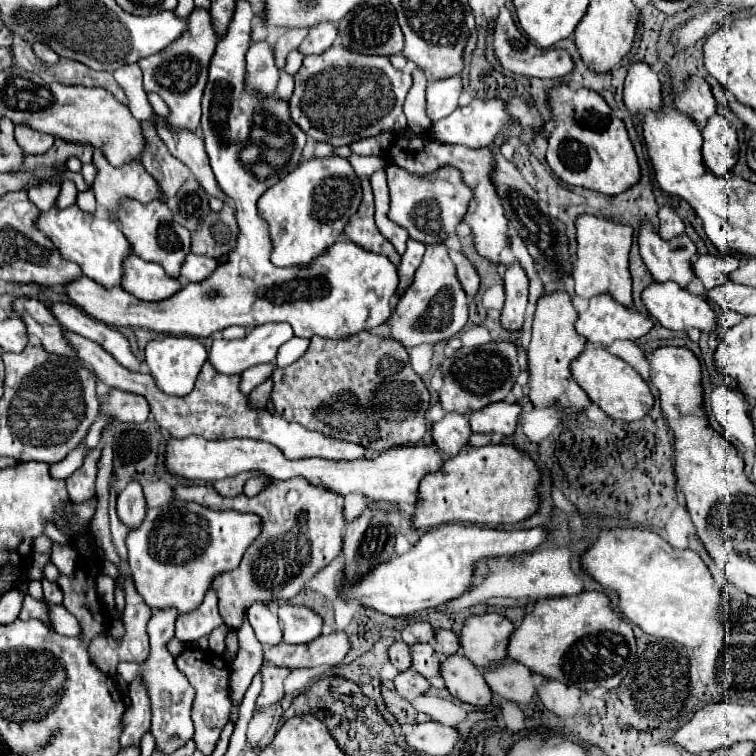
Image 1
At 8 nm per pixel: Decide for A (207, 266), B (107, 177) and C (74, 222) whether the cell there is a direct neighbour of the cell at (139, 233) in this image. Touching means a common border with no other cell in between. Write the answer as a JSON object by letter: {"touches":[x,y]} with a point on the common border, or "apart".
{"A":{"touches":[183,263]},"B":{"touches":[138,201]},"C":{"touches":[123,234]}}

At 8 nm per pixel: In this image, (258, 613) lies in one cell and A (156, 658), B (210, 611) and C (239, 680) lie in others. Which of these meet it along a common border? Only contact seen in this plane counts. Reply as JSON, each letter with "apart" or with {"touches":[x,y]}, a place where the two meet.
{"A":"apart","B":"apart","C":{"touches":[254,631]}}

